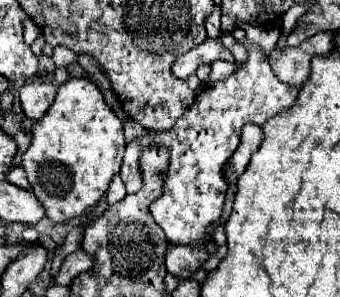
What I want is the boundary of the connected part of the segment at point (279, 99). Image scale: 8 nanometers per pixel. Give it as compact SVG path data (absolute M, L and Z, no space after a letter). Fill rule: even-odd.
M246 38L238 40L248 50L248 60L240 64L234 74L230 74L224 80L218 80L216 84L206 84L202 92L196 96L194 104L178 118L178 122L166 130L166 132L154 132L148 130L144 136L136 136L132 142L126 144L124 162L120 168L120 178L126 186L128 194L134 194L140 190L140 168L138 168L138 156L144 144L150 140L164 144L170 148L170 166L164 174L164 194L156 202L152 202L150 212L156 220L156 224L164 230L168 242L172 244L194 244L202 246L200 240L222 214L224 206L224 194L226 194L226 180L222 176L222 168L228 162L228 158L234 154L234 150L240 144L240 132L244 124L262 124L266 118L272 118L278 110L284 110L286 106L292 106L298 88L280 82L270 64L268 56L262 52L260 46L250 44Z

